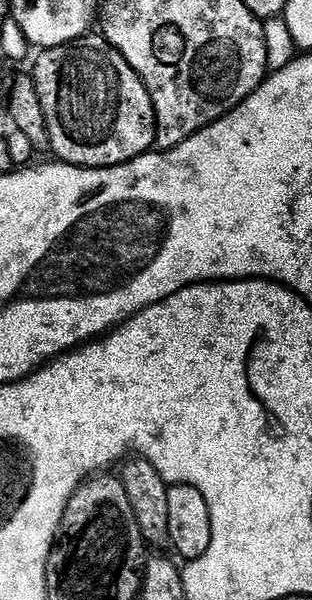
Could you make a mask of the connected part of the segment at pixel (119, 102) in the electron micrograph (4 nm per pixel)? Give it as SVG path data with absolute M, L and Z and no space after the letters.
M103 35L80 37L37 54L30 76L42 101L57 162L105 169L141 157L155 146L156 116L144 80Z

